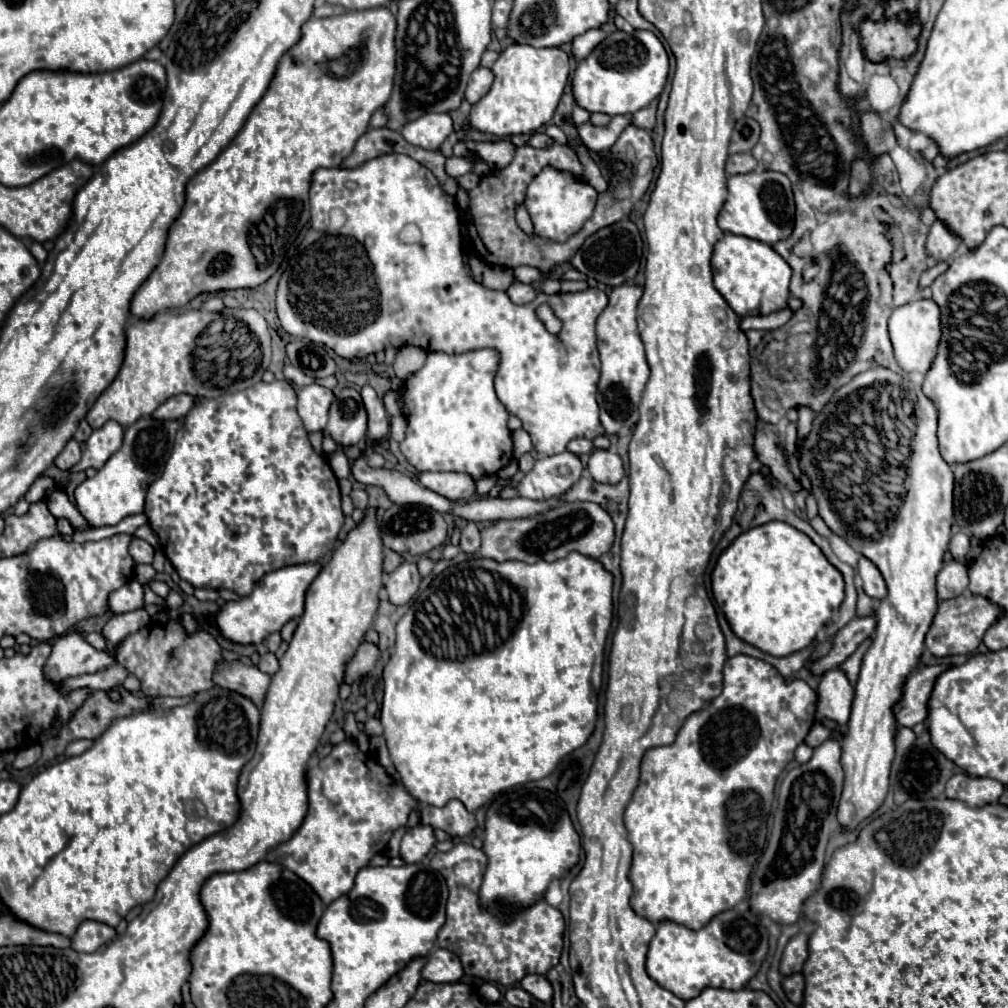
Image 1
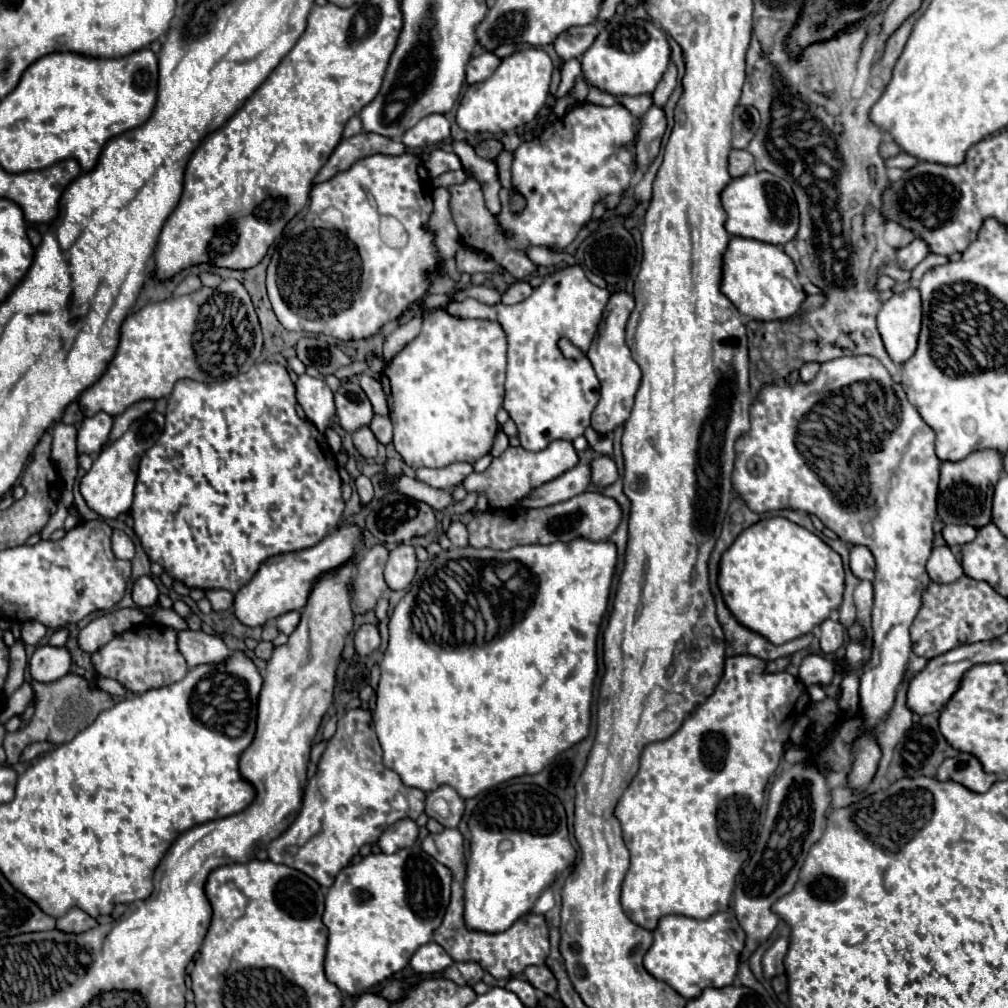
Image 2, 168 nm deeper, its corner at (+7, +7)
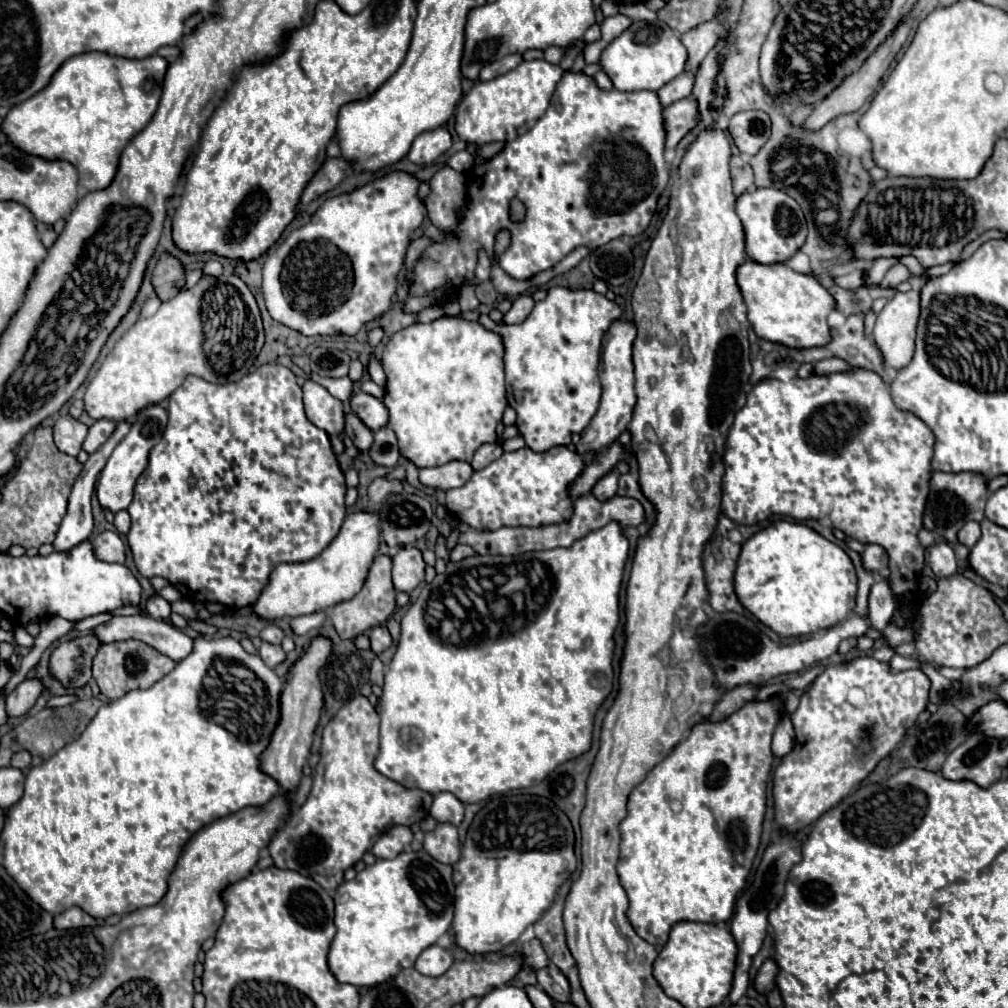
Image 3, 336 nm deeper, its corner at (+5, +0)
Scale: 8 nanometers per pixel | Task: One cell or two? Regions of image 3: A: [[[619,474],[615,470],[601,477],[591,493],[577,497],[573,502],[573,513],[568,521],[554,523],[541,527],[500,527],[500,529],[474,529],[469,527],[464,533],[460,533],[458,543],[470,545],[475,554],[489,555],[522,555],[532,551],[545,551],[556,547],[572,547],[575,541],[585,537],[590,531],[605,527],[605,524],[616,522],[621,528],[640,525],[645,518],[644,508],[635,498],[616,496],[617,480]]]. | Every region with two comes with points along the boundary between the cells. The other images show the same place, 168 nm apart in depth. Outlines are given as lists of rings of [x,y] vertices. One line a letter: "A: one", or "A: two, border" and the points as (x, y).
A: two, border (590, 493), (600, 500), (616, 496)

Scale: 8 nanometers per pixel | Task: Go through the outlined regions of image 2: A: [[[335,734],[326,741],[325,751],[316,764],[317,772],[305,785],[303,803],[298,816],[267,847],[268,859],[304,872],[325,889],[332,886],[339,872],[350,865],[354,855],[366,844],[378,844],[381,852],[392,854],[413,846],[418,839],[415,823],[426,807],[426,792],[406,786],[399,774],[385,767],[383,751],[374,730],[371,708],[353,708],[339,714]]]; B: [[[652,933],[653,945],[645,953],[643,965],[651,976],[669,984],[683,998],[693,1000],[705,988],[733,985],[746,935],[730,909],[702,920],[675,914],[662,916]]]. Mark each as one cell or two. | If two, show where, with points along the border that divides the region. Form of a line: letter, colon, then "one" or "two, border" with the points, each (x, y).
A: two, border (414, 821), (409, 817), (397, 819), (380, 834), (377, 842)
B: one

